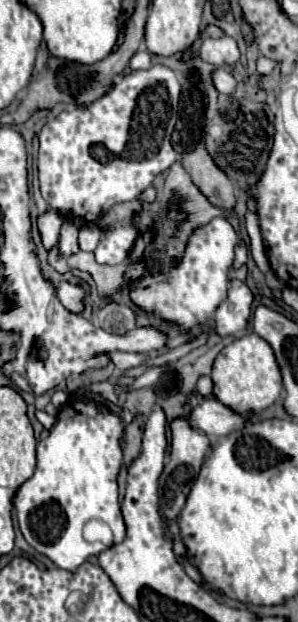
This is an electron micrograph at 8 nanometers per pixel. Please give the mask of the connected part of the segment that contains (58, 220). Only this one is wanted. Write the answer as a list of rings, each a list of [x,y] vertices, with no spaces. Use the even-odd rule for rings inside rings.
[[[54,215],[52,219],[48,217],[40,217],[40,235],[42,235],[42,243],[46,247],[46,251],[50,251],[56,243],[58,243],[58,231],[62,225],[62,217]]]

